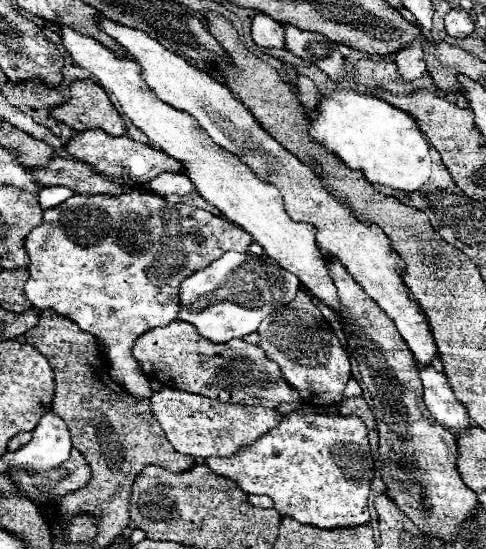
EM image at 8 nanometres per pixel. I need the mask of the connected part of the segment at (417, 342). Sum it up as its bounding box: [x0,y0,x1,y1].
[98,19,438,367]

